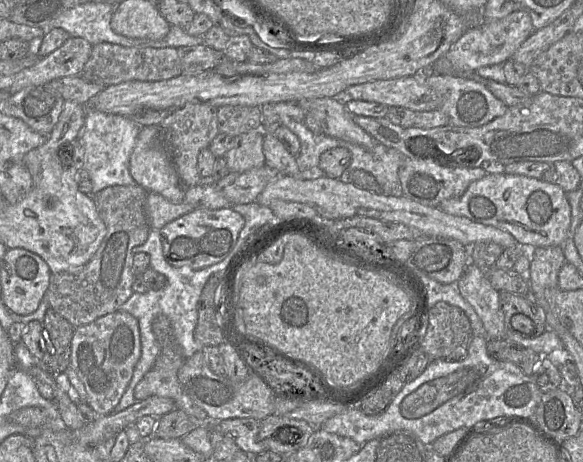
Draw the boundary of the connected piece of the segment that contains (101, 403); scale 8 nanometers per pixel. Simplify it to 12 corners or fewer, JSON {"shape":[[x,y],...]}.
{"shape":[[117,310],[75,328],[70,367],[98,416],[119,403],[141,355]]}

